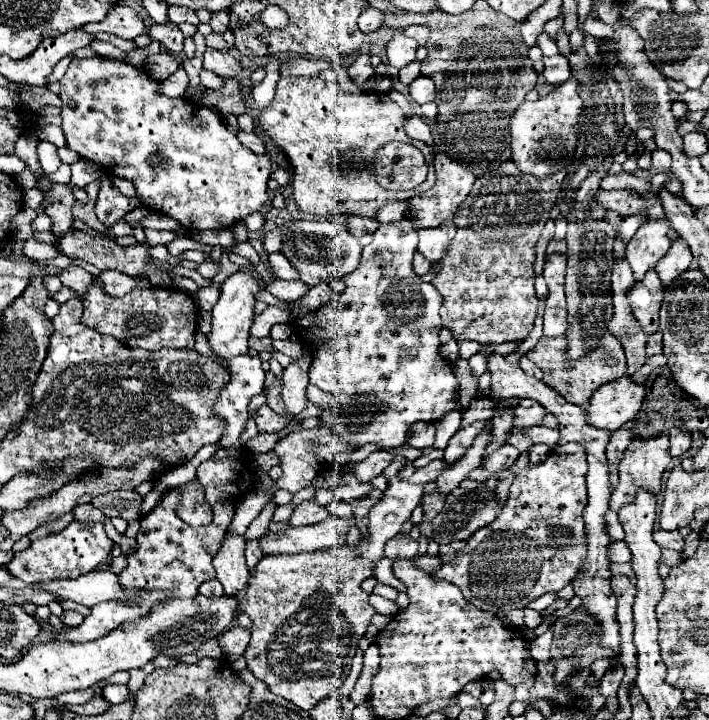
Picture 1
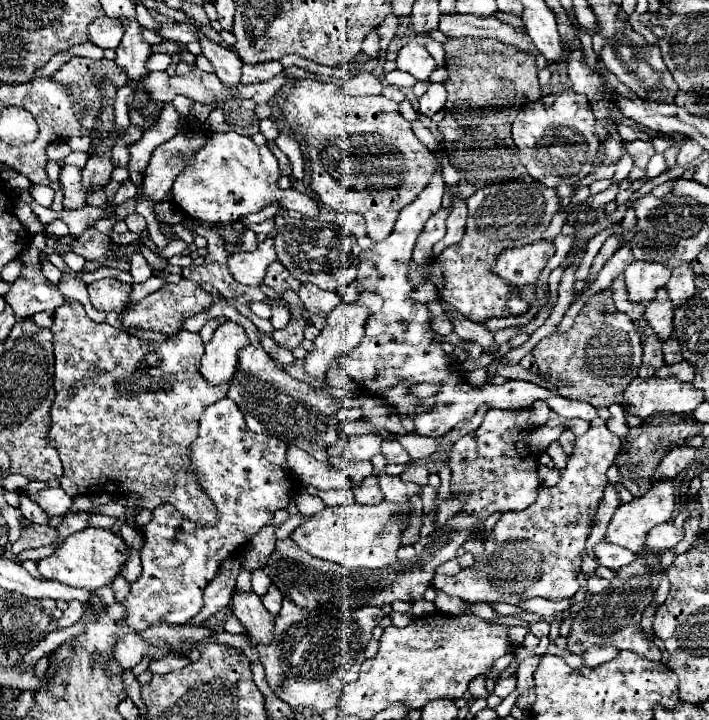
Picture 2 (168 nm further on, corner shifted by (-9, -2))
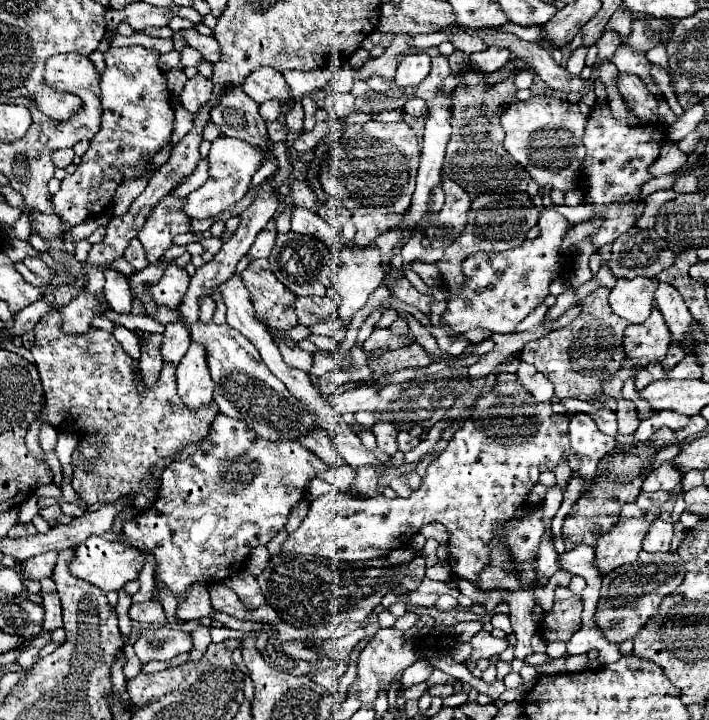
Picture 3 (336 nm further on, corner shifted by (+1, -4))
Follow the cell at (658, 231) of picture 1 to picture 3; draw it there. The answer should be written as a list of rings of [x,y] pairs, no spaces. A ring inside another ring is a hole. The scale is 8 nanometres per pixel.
[[[618,278],[610,292],[612,312],[626,318],[630,324],[644,322],[650,314],[656,286],[658,280],[654,278]]]

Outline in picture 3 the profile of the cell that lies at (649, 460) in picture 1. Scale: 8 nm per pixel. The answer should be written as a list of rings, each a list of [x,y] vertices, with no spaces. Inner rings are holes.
[[[660,504],[646,510],[642,518],[628,518],[620,520],[610,528],[610,532],[604,532],[598,536],[596,542],[596,566],[602,574],[612,572],[614,568],[622,564],[632,564],[638,558],[638,552],[642,550],[642,538],[646,536],[646,530],[650,528],[650,522],[660,518]]]

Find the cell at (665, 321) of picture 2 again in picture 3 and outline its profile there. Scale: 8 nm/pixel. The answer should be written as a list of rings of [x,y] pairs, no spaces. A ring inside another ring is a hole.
[[[654,306],[646,322],[638,326],[630,324],[624,330],[626,360],[622,364],[622,370],[618,372],[618,378],[612,378],[604,384],[604,392],[612,398],[620,398],[620,388],[624,380],[632,374],[634,366],[644,368],[650,362],[660,362],[666,356],[670,342],[672,342],[670,330],[666,330],[666,322],[662,322],[662,314]]]

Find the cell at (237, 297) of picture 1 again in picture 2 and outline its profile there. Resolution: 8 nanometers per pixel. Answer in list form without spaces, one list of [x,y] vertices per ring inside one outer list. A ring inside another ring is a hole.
[[[224,322],[214,332],[212,340],[206,342],[206,352],[202,356],[200,374],[208,384],[224,384],[236,372],[236,352],[248,344],[244,328],[236,322]]]

